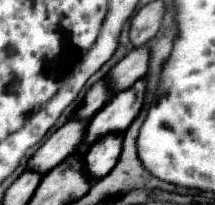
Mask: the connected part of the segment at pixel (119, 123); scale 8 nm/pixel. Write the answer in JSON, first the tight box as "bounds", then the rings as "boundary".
{"bounds":[78,78,146,154],"boundary":[[[140,78],[134,86],[130,86],[128,90],[122,90],[120,94],[114,94],[110,98],[110,102],[106,106],[102,106],[102,110],[90,120],[88,132],[86,132],[86,142],[82,144],[82,150],[78,150],[78,154],[84,154],[90,146],[90,142],[94,142],[94,138],[102,136],[102,134],[110,134],[110,130],[126,130],[134,118],[138,116],[142,104],[144,104],[144,96],[146,96],[146,78]]]}

